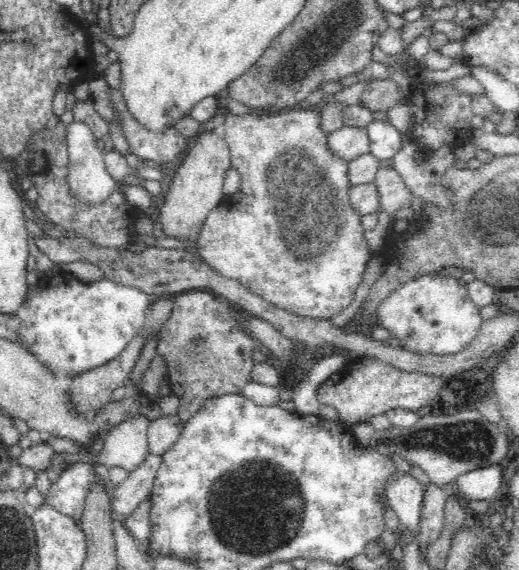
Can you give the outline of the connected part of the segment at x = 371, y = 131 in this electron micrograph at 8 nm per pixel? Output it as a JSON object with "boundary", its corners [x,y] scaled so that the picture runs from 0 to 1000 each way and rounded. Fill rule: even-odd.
{"boundary":[[[717,209],[703,225],[713,246],[713,267],[730,281],[755,281],[771,265],[773,233],[751,214]]]}

